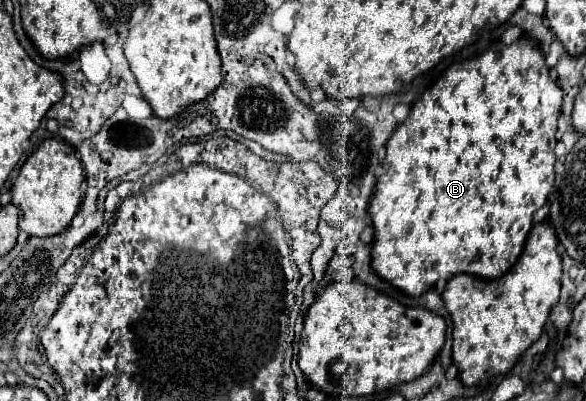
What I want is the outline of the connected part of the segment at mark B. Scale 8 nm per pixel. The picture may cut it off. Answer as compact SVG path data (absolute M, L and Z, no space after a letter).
M522 36L511 46L494 45L489 50L481 53L477 58L465 60L457 66L451 66L437 82L433 88L425 90L423 96L413 104L411 114L405 124L397 126L393 136L387 142L387 158L383 162L381 176L377 178L377 188L373 194L373 200L369 204L369 216L373 220L373 230L375 230L375 240L373 240L373 250L371 250L371 268L373 272L383 278L385 282L393 284L397 290L411 298L419 298L423 292L431 290L437 280L449 280L455 274L473 274L477 278L493 280L505 274L519 258L525 240L529 236L529 230L533 228L533 216L535 212L547 202L547 196L553 188L555 180L555 132L557 132L557 118L561 110L561 98L563 90L559 88L557 82L549 78L549 68L545 66L545 58L541 58L541 52L536 44L528 37Z

